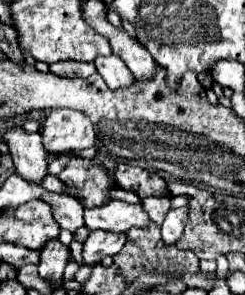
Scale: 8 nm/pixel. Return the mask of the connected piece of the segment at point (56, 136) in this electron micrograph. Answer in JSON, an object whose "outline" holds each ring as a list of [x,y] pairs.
{"outline":[[[53,109],[43,123],[43,145],[49,153],[65,153],[95,145],[95,131],[89,117],[73,109]]]}

